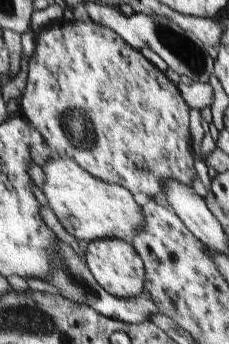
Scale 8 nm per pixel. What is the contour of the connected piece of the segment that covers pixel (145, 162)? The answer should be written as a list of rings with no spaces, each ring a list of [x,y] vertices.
[[[56,20],[46,24],[44,28],[40,28],[38,34],[34,34],[34,54],[28,60],[28,72],[26,72],[26,86],[18,98],[18,106],[22,108],[22,118],[26,122],[30,122],[40,136],[46,142],[46,148],[52,152],[52,156],[66,156],[72,158],[82,170],[86,170],[88,174],[92,174],[94,178],[106,182],[106,184],[118,184],[124,186],[132,196],[136,192],[148,196],[150,200],[154,200],[156,196],[164,194],[164,184],[166,182],[178,182],[184,186],[192,186],[192,180],[196,178],[194,172],[194,150],[190,146],[190,106],[184,102],[180,90],[166,78],[164,72],[160,72],[156,66],[152,66],[140,50],[134,50],[130,44],[126,44],[114,30],[94,24],[94,22],[78,22],[78,20]]]

